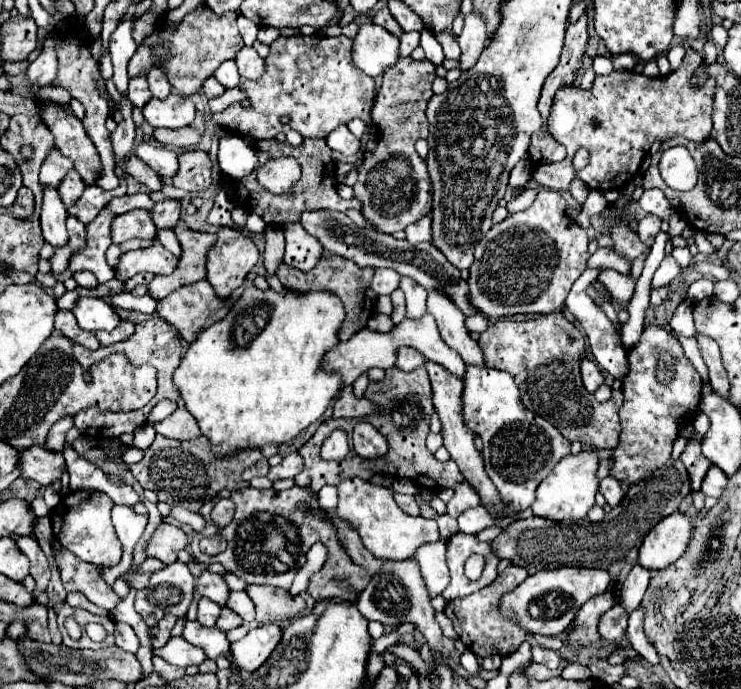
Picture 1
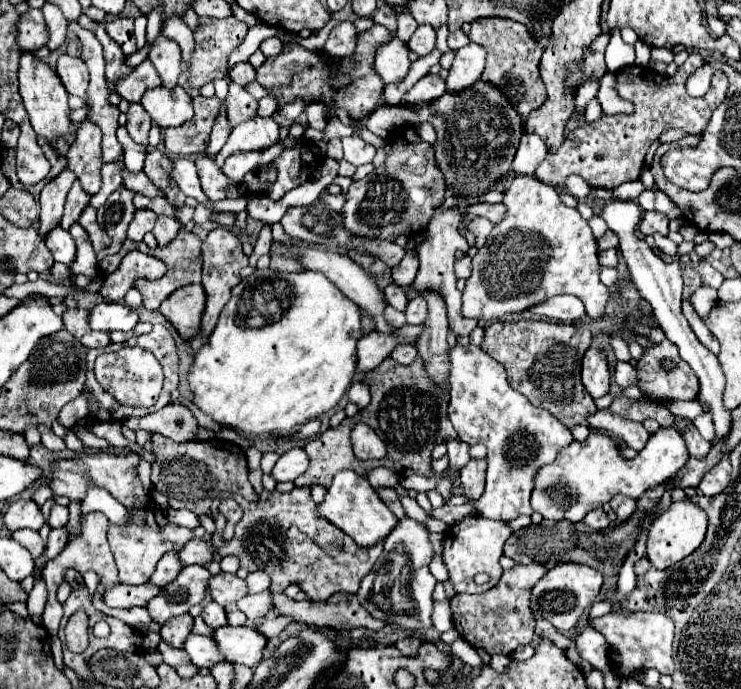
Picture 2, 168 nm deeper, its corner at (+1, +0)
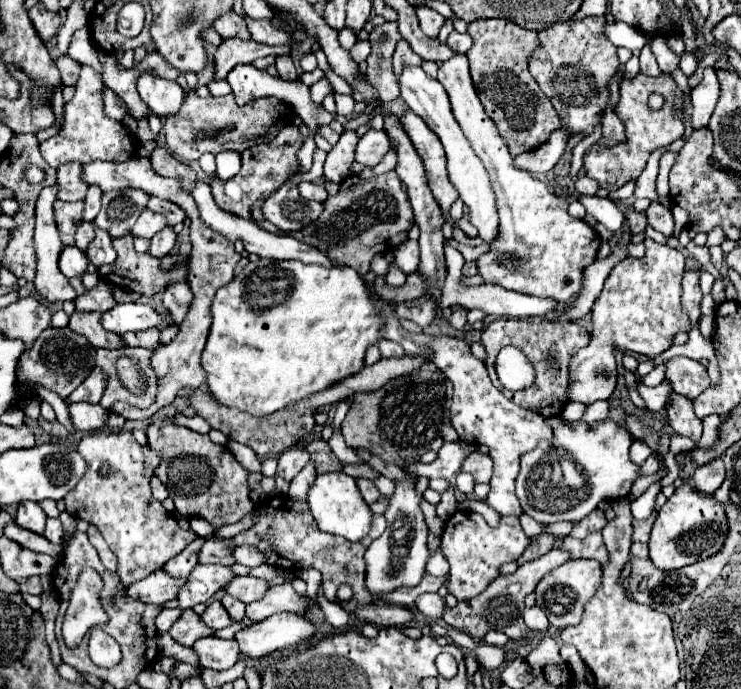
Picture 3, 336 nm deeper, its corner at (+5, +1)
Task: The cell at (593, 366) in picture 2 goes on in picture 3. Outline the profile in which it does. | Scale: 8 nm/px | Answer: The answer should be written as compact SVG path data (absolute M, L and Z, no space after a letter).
M648 238L646 254L642 258L624 258L618 266L614 266L614 270L610 272L608 280L604 282L604 288L592 308L594 330L592 330L590 344L586 348L578 350L570 362L570 400L582 402L582 404L592 404L596 400L610 398L610 394L614 392L614 386L616 386L614 348L654 358L672 346L672 336L676 332L690 330L690 320L686 318L686 312L682 312L682 308L680 308L682 274L684 274L684 254L670 246L656 244L650 238Z

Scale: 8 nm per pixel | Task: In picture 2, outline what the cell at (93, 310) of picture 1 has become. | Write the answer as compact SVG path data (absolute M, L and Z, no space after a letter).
M102 301L90 311L90 327L96 331L132 331L138 323L138 311L126 303Z

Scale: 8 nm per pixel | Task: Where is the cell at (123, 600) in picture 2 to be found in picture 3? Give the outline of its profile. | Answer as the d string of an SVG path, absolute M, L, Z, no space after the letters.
M156 570L154 574L146 576L146 580L128 586L126 600L140 600L144 604L162 606L162 604L176 598L178 586L182 586L182 582L186 582L186 580L184 578L170 578L166 572Z

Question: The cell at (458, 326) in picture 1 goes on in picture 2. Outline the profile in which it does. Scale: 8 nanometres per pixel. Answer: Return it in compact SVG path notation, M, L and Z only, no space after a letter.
M436 207L430 223L428 223L428 235L424 239L424 243L418 247L418 259L420 259L420 269L416 275L416 281L412 283L412 287L416 287L420 293L424 291L436 291L444 297L446 305L448 305L448 319L450 319L450 327L456 333L458 343L468 345L468 335L470 331L476 327L476 321L472 319L464 319L460 313L462 307L462 293L456 289L456 275L454 275L454 253L458 249L468 251L468 243L466 239L458 233L458 225L460 225L460 211L458 209L442 209Z

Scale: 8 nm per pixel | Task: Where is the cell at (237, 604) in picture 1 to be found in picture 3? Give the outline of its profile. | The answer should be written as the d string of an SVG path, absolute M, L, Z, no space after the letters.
M280 584L280 586L272 586L270 590L266 590L266 594L256 600L250 602L246 606L246 618L250 622L260 622L276 612L296 612L300 608L310 608L312 602L308 598L300 598L292 584Z

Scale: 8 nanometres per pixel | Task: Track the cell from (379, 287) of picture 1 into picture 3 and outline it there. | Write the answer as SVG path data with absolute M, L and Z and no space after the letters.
M406 240L402 246L394 250L394 260L404 274L412 274L418 268L418 242Z

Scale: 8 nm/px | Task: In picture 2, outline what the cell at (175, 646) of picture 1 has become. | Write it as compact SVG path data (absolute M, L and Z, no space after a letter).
M192 633L188 637L188 641L184 643L184 651L190 655L192 663L198 667L214 667L216 663L224 661L222 653L218 651L218 645L214 643L212 637L200 637L196 633Z

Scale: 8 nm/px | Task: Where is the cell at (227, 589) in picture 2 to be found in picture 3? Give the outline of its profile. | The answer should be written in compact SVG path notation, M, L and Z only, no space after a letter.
M236 576L226 584L224 590L226 590L226 594L248 604L248 602L258 600L266 592L266 588L268 588L268 584L264 580L258 580L252 576Z

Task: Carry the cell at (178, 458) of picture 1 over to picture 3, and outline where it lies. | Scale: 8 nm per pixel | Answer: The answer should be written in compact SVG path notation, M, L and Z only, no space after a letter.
M170 420L148 426L148 446L160 454L160 466L154 474L168 488L168 498L182 516L200 516L218 528L234 524L254 510L246 482L248 470L240 466L226 446L210 442L206 434L174 426Z

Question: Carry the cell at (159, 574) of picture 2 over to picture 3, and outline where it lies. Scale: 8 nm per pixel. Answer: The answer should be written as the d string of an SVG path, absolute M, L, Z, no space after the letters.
M196 538L186 550L182 550L178 556L168 560L162 566L162 570L172 578L186 578L190 574L190 570L198 564L198 550L200 550L202 542L204 542L204 538Z

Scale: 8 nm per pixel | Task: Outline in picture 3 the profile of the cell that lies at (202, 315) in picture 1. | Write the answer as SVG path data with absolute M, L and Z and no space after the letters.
M188 282L170 284L164 290L164 306L170 312L170 316L174 318L174 324L180 324L186 318L190 304L192 304L192 290L190 290Z

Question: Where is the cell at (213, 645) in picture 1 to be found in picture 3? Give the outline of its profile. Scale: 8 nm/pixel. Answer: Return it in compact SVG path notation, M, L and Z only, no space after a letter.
M280 612L262 622L244 626L240 632L236 632L234 640L240 646L242 658L250 660L268 656L270 652L282 646L292 646L312 636L314 636L312 622L292 612Z

